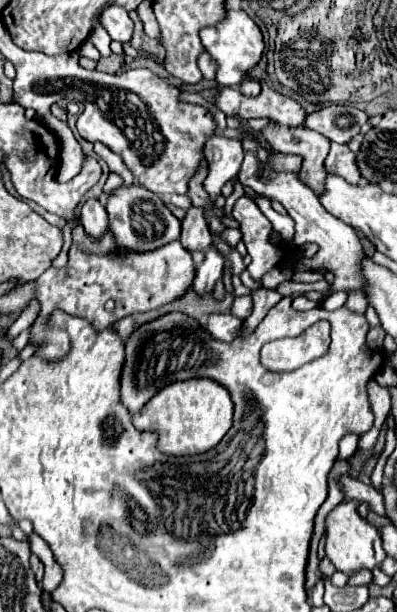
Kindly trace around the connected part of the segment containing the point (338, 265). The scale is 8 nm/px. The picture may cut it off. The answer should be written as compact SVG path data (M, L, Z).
M254 136L244 138L242 146L244 146L246 156L244 156L244 162L242 162L242 168L240 168L240 174L238 174L240 182L244 186L252 188L254 192L262 194L262 196L278 200L286 208L286 212L296 222L296 234L294 234L296 246L302 246L306 242L316 242L320 246L320 250L312 258L300 260L296 264L296 270L326 270L326 272L334 274L334 284L332 284L330 292L314 294L314 296L308 294L308 298L318 302L320 298L324 298L332 292L338 292L338 290L362 290L364 292L364 288L362 288L364 282L362 282L362 276L360 276L360 260L364 258L364 250L358 242L354 228L340 222L332 214L328 214L324 210L324 206L320 204L318 196L314 194L314 190L310 190L304 182L300 182L298 172L278 172L278 170L274 170L270 166L272 150L262 148Z

